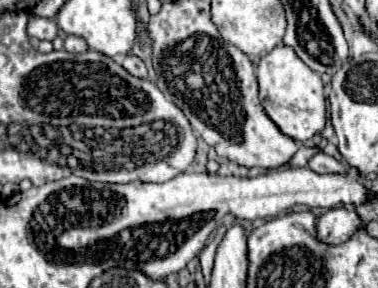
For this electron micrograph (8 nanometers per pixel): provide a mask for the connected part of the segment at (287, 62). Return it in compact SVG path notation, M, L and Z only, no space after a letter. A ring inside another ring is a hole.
M279 43L275 49L263 55L255 75L259 85L259 99L267 115L287 137L303 143L311 139L315 133L323 131L327 119L327 105L321 77L313 69L309 69L291 47Z

